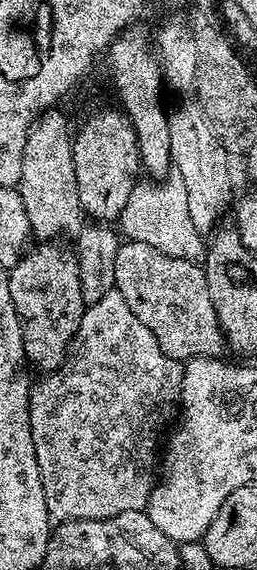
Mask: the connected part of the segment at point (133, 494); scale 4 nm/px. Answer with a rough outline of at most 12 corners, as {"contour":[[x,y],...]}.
{"contour":[[114,289],[29,423],[54,523],[145,510],[184,365]]}

